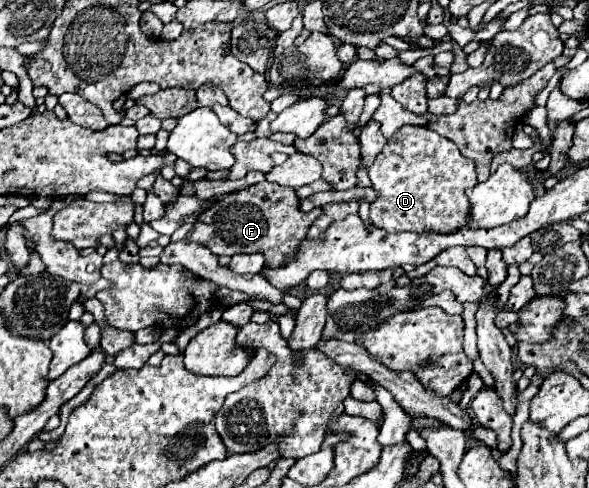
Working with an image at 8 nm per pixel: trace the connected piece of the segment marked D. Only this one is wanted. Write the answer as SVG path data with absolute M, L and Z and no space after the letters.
M407 126L395 140L389 140L383 152L375 158L369 178L375 190L381 192L379 200L371 204L371 220L377 228L385 228L387 232L455 232L463 228L469 212L465 190L477 184L473 160L465 158L451 140L425 126Z

